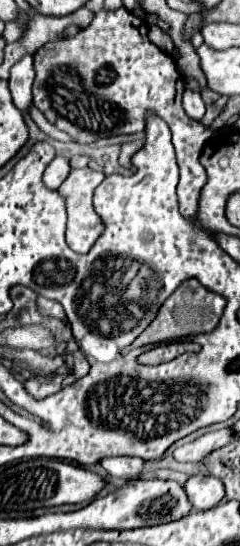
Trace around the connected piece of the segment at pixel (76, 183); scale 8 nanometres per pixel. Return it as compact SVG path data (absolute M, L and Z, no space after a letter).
M81 168L71 170L59 188L67 204L67 244L75 252L91 250L93 242L101 236L101 218L93 210L93 193L105 174Z

